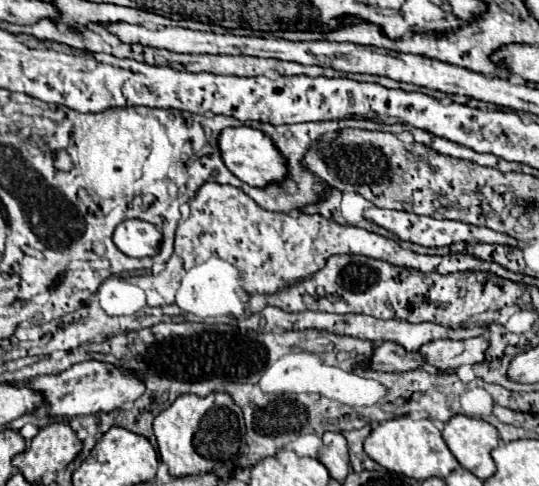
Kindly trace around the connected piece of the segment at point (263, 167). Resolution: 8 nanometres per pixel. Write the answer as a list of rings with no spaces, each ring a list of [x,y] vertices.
[[[248,126],[226,128],[220,134],[220,150],[222,150],[224,164],[228,166],[228,170],[250,186],[266,188],[268,184],[276,184],[276,182],[280,182],[288,176],[286,158],[278,152],[276,144],[260,130],[254,130],[254,128],[248,128]]]

